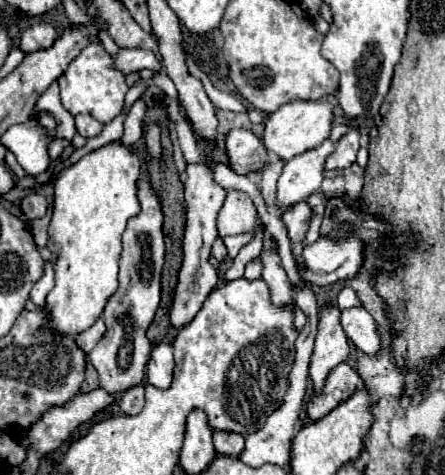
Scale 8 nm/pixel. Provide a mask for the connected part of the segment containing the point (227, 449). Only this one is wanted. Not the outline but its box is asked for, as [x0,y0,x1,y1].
[214,431,244,457]

